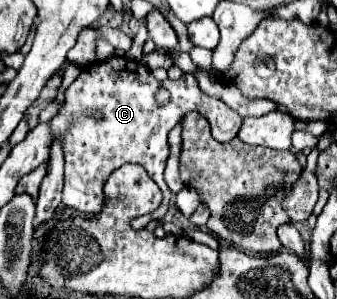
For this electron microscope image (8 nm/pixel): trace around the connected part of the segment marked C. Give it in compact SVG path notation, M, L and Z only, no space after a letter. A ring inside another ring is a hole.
M114 59L116 67L106 63L92 63L82 69L80 77L68 87L66 103L60 113L52 119L52 129L62 137L64 151L64 195L62 207L70 207L74 211L86 215L98 215L104 205L104 183L110 173L124 163L136 163L146 169L150 177L154 177L156 185L162 189L162 213L142 215L131 221L133 229L142 229L150 221L160 219L168 211L170 189L164 183L164 167L168 159L168 131L182 119L182 115L190 111L198 111L210 121L212 137L220 143L234 139L242 117L230 109L224 101L206 95L194 75L184 75L178 81L166 79L158 83L148 67L140 61ZM158 87L166 87L170 91L170 103L166 107L158 107L154 101L154 93ZM92 113L102 113L102 121L96 121Z

